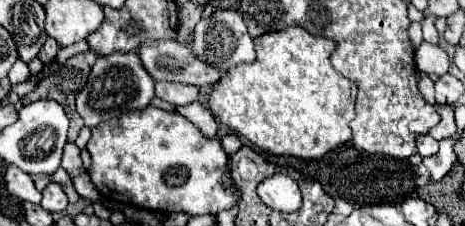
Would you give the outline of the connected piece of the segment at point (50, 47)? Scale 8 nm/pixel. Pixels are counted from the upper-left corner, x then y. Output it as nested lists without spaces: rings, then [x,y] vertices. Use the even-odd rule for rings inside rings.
[[[49,37],[49,39],[45,41],[45,45],[41,47],[41,51],[39,51],[39,55],[37,55],[37,57],[43,61],[43,65],[49,65],[51,61],[55,61],[57,51],[59,51],[59,45],[55,43],[55,39],[51,39],[51,37]]]

